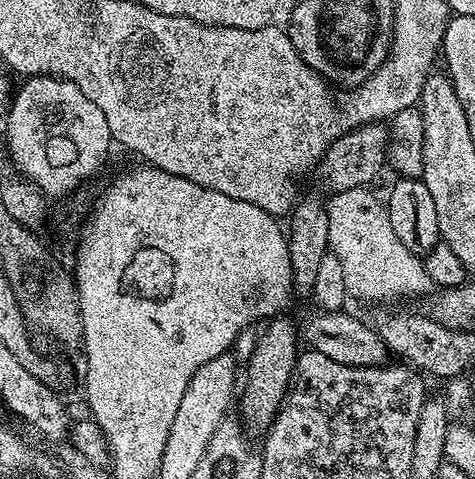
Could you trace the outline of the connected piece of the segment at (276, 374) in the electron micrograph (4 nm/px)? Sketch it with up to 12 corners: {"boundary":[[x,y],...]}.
{"boundary":[[264,326],[244,370],[240,420],[264,434],[297,372],[299,329]]}

